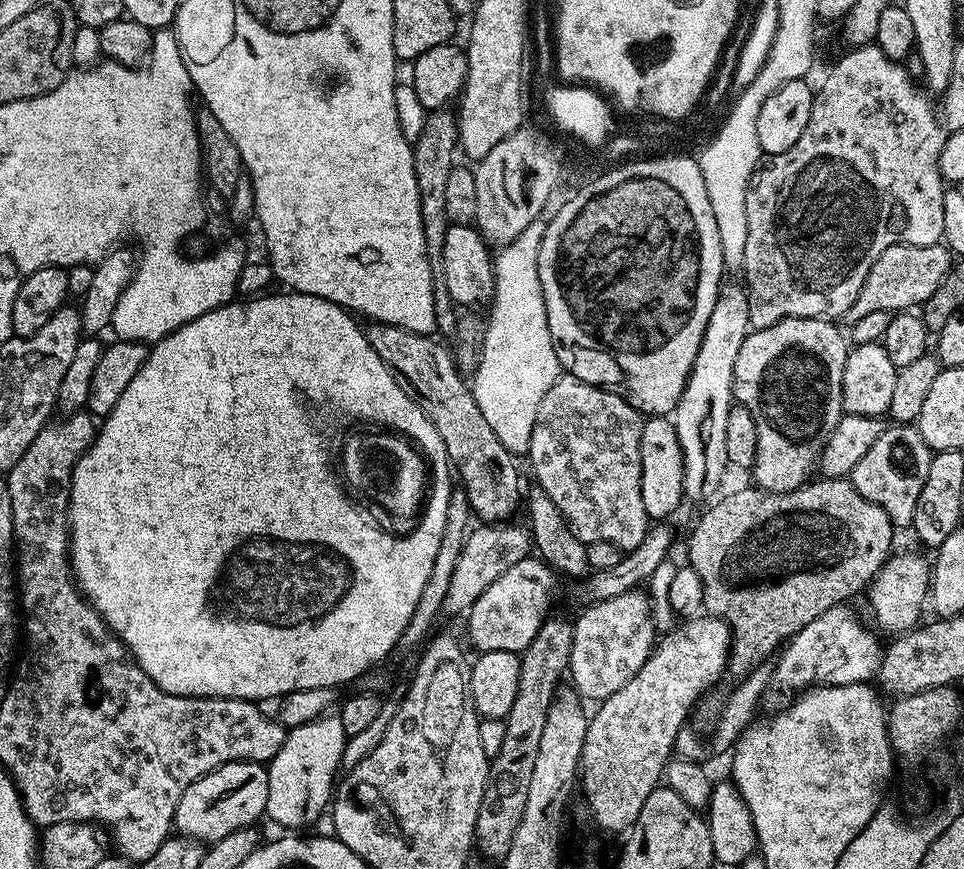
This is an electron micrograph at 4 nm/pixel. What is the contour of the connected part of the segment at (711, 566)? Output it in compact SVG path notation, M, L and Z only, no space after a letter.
M816 478L802 485L801 488L794 489L793 492L765 492L759 486L751 487L740 488L737 492L730 493L729 496L722 497L723 495L721 495L719 499L712 502L717 502L717 504L709 503L707 505L709 508L701 514L700 521L697 522L696 529L693 530L692 537L688 540L687 563L698 574L698 578L702 578L704 612L709 616L717 616L720 620L725 620L732 629L732 651L727 671L733 672L736 678L747 676L752 669L765 663L772 651L775 653L781 645L791 640L798 630L802 630L802 626L810 626L810 622L814 622L814 618L818 618L818 614L826 614L826 610L843 605L855 592L863 593L893 551L894 525L892 519L888 517L886 510L882 510L882 506L874 506L874 502L862 498L862 494L858 494L858 490L852 485L851 479Z

